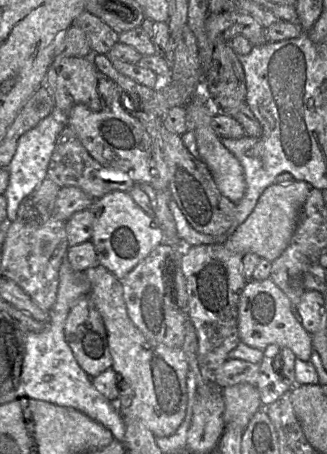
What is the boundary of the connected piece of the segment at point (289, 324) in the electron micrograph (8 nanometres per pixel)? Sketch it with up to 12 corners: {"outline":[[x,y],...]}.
{"outline":[[270,279],[249,280],[237,305],[240,342],[310,360],[311,335]]}

